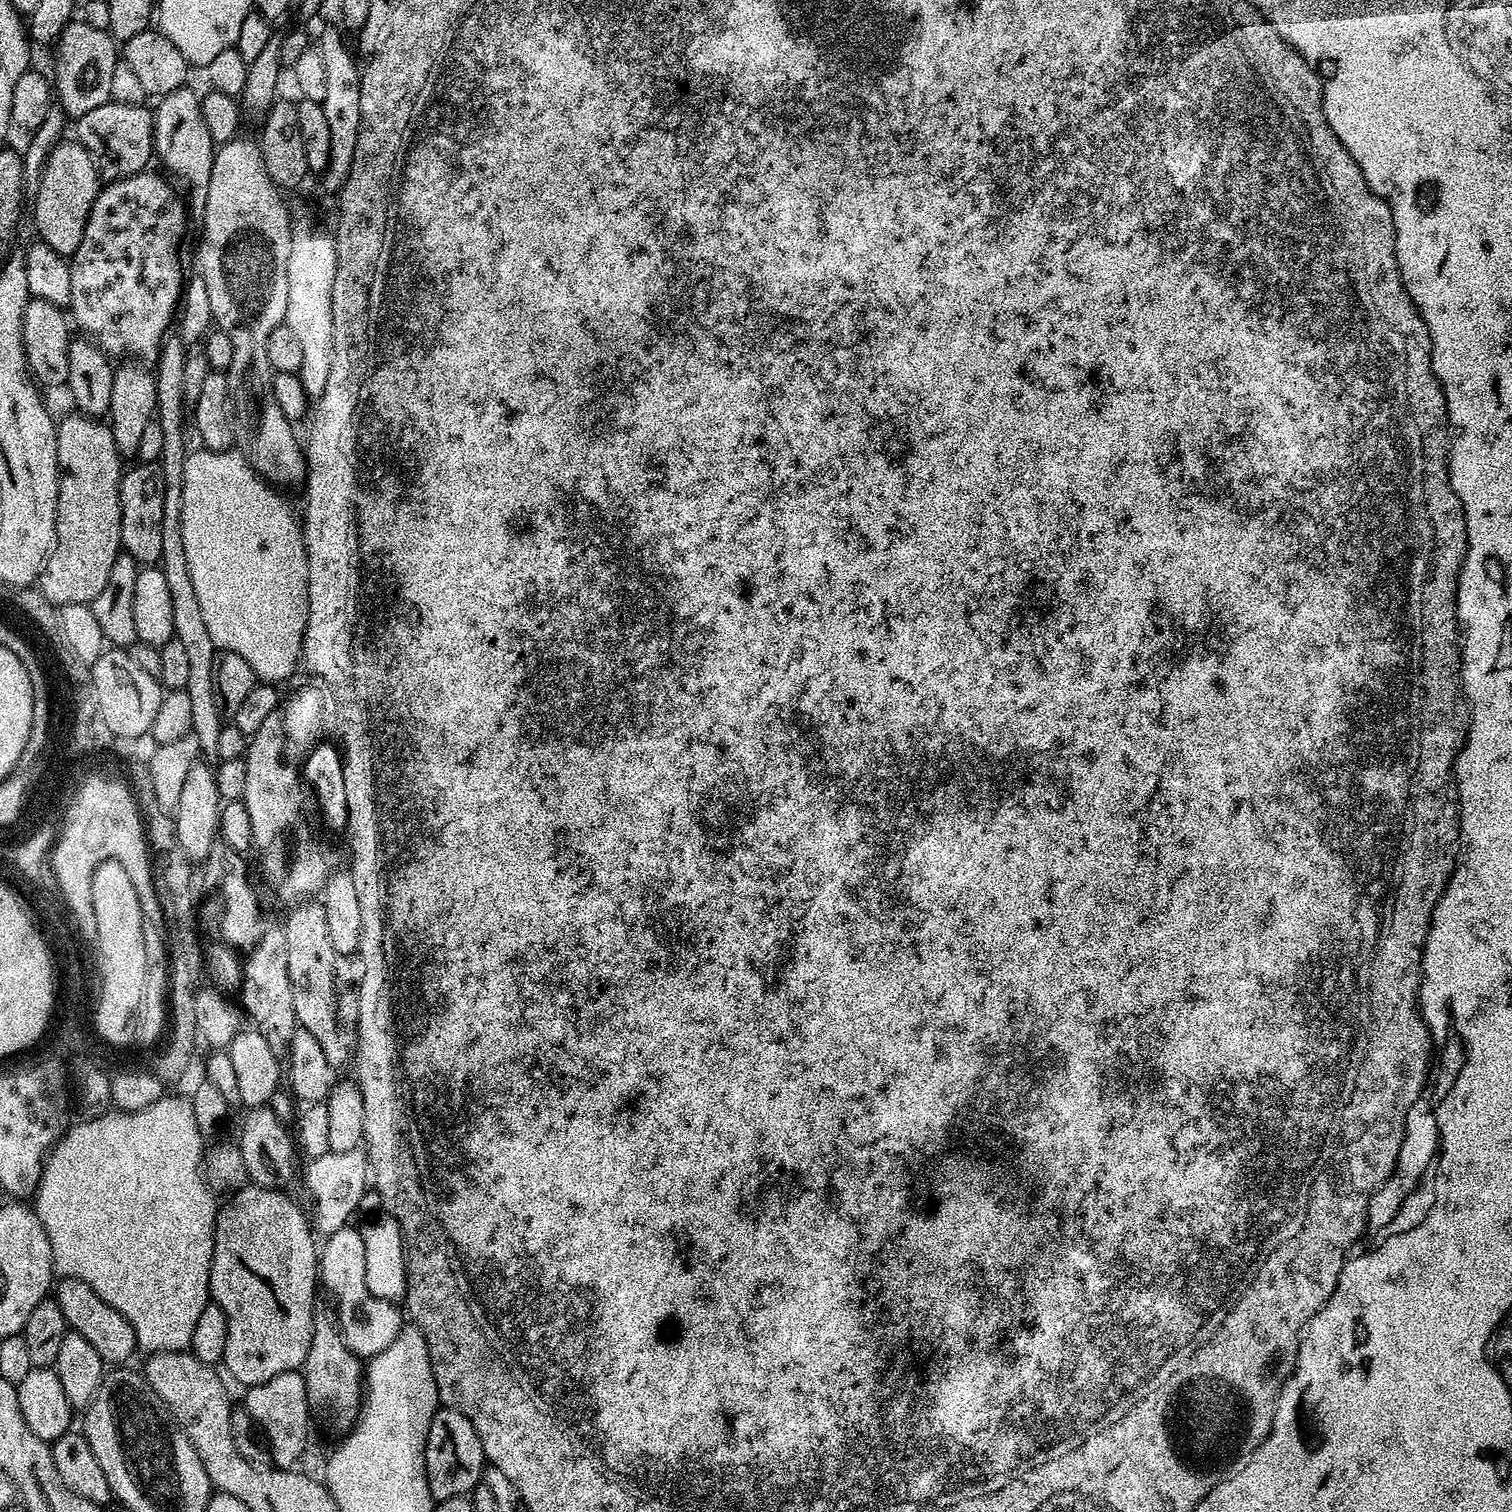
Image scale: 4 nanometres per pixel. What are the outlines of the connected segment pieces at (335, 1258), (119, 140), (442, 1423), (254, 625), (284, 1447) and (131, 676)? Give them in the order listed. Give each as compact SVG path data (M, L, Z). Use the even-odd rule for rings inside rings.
M345 1226L327 1233L318 1248L318 1280L330 1295L336 1299L334 1315L338 1321L340 1335L346 1346L356 1356L376 1356L400 1333L402 1321L400 1312L392 1302L369 1302L366 1286L366 1250L362 1243L359 1227ZM364 1303L372 1304L364 1304Z
M111 102L98 106L98 110L90 110L90 114L79 117L75 121L75 139L92 156L96 170L105 181L121 180L123 176L132 176L135 172L143 172L149 167L148 159L154 156L154 112L144 104L113 104Z
M437 1408L430 1422L424 1451L426 1482L430 1486L433 1501L468 1496L481 1483L486 1467L482 1442L466 1414L453 1408Z
M189 451L184 458L184 485L182 486L182 540L185 542L186 562L189 564L190 578L198 596L202 617L217 649L234 654L242 654L254 670L254 674L264 682L281 682L301 663L304 646L304 631L308 621L308 549L304 546L304 529L301 517L288 505L284 496L279 496L275 487L269 486L264 477L249 464L239 451L227 452Z
M303 1371L287 1372L270 1378L270 1382L253 1384L242 1400L243 1407L260 1423L272 1451L272 1464L285 1470L291 1469L300 1460L308 1444L308 1412L310 1405L306 1394Z
M106 650L90 669L99 709L112 733L124 740L132 740L135 736L147 737L160 705L162 685L159 679L146 674L146 670L140 669L134 663L134 658L130 658L124 650Z

